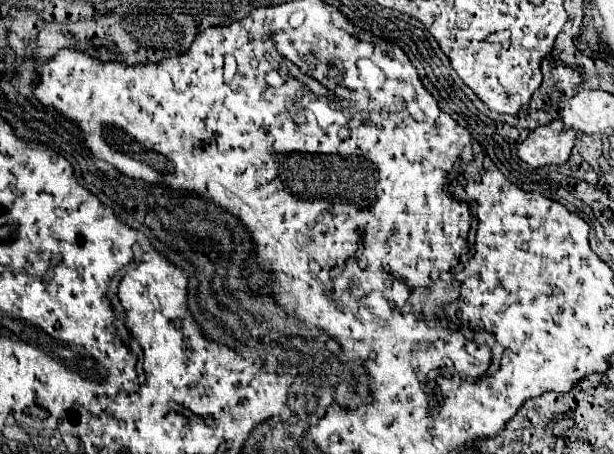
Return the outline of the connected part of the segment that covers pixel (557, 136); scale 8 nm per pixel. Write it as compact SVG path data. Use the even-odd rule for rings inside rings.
M556 119L548 125L536 127L518 147L518 157L532 167L544 165L562 165L568 161L574 147L576 131L564 129Z

